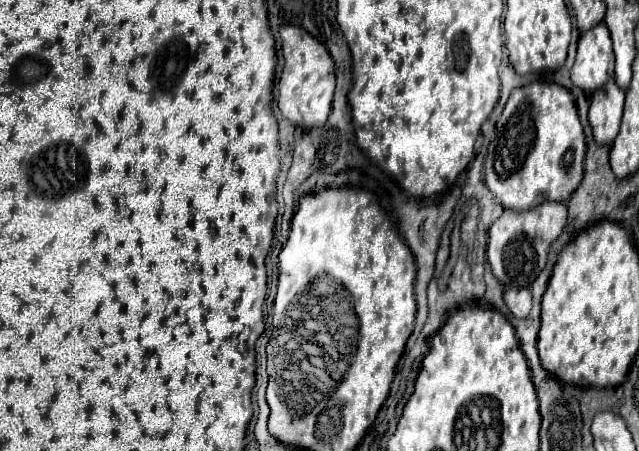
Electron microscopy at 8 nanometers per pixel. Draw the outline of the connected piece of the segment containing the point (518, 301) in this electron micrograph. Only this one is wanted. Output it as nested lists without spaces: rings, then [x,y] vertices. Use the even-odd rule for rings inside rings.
[[[506,287],[504,301],[518,319],[526,317],[532,309],[532,293],[528,287]]]

